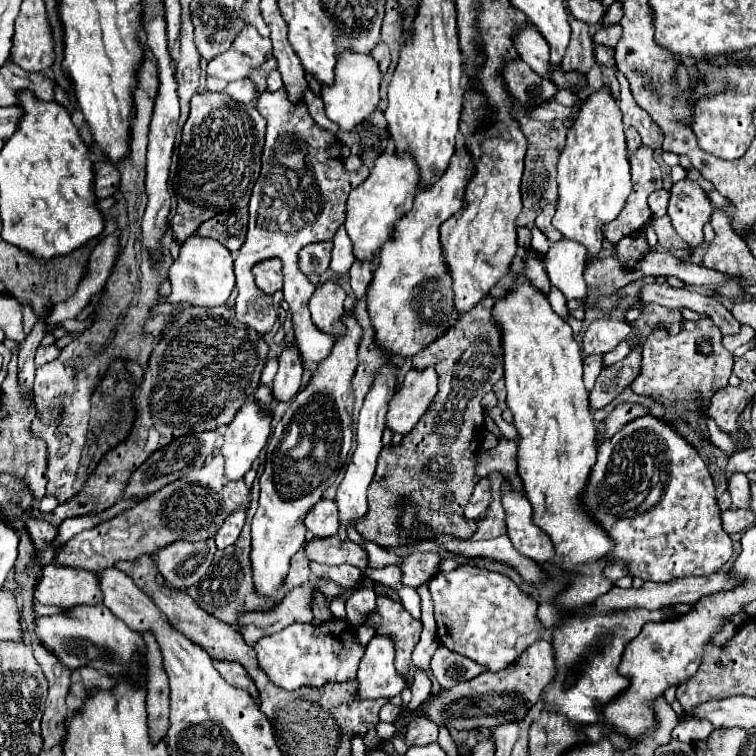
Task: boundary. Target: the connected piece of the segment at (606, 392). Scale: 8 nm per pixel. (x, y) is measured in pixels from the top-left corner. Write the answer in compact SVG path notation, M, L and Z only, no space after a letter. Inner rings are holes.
M638 335L628 339L630 353L624 361L602 369L602 373L596 379L594 389L590 391L590 407L604 409L608 403L612 403L632 381L640 375L640 361L642 361L642 345L638 343Z

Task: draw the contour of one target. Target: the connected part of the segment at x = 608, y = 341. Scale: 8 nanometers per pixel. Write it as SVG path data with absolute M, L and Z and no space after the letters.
M618 319L594 321L582 337L584 355L606 355L608 351L616 349L618 343L628 339L630 331L630 325Z

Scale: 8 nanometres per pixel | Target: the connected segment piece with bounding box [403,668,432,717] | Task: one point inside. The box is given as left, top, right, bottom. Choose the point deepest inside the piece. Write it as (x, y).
(421, 687)

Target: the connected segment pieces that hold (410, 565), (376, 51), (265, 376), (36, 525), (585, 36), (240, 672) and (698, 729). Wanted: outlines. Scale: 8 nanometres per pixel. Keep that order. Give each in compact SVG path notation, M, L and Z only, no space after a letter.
M416 551L416 553L404 555L402 563L398 565L402 571L402 585L412 589L426 585L434 575L438 575L440 563L442 563L442 557L438 553L422 553L418 557L418 551Z
M380 41L380 43L372 49L372 57L378 61L380 71L386 73L386 71L388 71L388 65L390 65L390 49L386 47L386 43Z
M271 358L267 361L261 375L261 386L271 386L278 369L278 361L275 358Z
M28 519L26 529L28 529L28 533L30 533L30 537L32 537L34 545L36 545L36 549L50 547L54 543L54 539L56 539L56 533L58 533L56 527L52 527L52 525L44 523L44 521L36 521L36 519Z
M576 19L570 21L570 27L572 27L572 37L570 37L566 55L562 59L562 69L566 73L570 73L570 71L588 73L588 69L596 63L594 61L594 43L588 33L590 27Z
M212 659L212 661L214 661L216 671L224 677L224 681L228 681L228 685L232 683L232 687L244 689L244 691L248 691L254 699L258 699L256 685L250 681L246 669L244 669L240 663L236 663L236 661L228 661L228 663L224 663L224 661L216 661L216 659Z
M692 719L692 721L678 723L672 729L672 739L680 739L680 741L686 741L686 743L696 743L696 741L706 739L712 731L714 731L714 727L712 727L710 721Z

